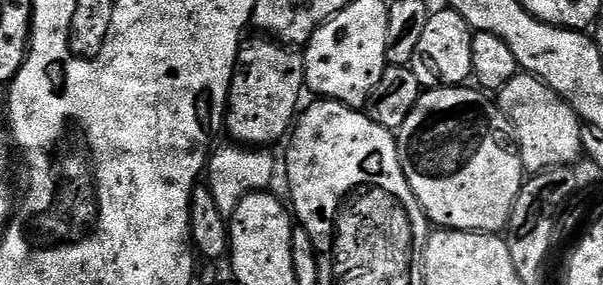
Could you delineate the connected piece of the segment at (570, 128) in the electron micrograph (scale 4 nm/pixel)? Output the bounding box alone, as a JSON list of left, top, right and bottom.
[498,73,582,173]

